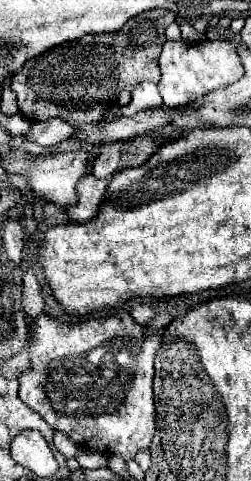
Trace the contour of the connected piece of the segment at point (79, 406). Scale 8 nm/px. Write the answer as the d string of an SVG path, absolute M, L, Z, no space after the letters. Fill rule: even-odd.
M122 311L106 319L86 319L82 323L60 323L52 317L40 315L32 323L30 357L32 369L18 377L20 399L32 407L50 427L64 431L76 445L104 455L122 455L126 461L134 459L138 449L150 447L154 435L154 355L160 349L160 333L144 335L146 327L134 323L130 313ZM100 347L100 365L90 361L90 353Z

